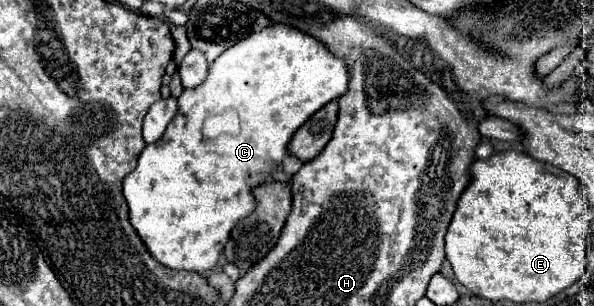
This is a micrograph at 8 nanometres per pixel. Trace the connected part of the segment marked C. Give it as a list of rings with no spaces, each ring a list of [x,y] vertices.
[[[272,24],[248,38],[244,38],[242,42],[234,44],[232,48],[228,48],[226,52],[222,52],[208,70],[208,78],[204,80],[204,84],[200,84],[194,90],[184,90],[178,98],[178,112],[172,120],[172,124],[168,126],[168,130],[164,132],[164,136],[154,142],[148,144],[140,158],[138,158],[138,166],[124,178],[124,198],[128,202],[128,218],[130,224],[134,226],[136,234],[144,240],[144,246],[148,248],[150,256],[160,262],[162,266],[170,268],[170,270],[188,270],[188,272],[206,272],[210,268],[216,266],[218,262],[218,254],[222,254],[224,244],[228,242],[228,232],[232,230],[232,224],[236,224],[238,220],[242,220],[242,216],[248,216],[248,212],[252,212],[254,204],[252,202],[252,188],[256,188],[258,184],[270,180],[272,170],[276,170],[278,164],[282,164],[284,156],[288,154],[286,144],[290,142],[290,138],[294,136],[294,132],[314,114],[318,112],[324,104],[340,98],[342,94],[346,94],[348,90],[348,80],[350,80],[350,72],[348,72],[348,64],[334,56],[320,40],[314,40],[312,36],[292,28],[292,26],[282,26],[282,24]]]

